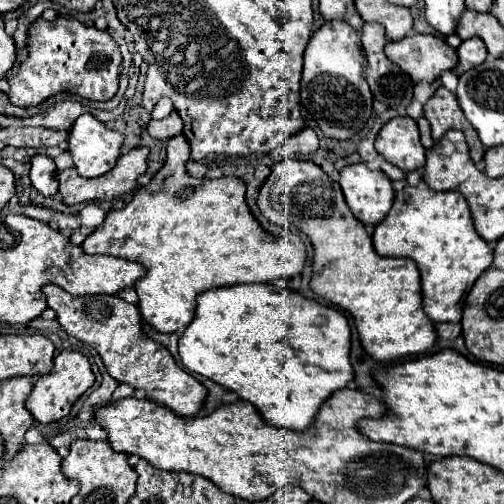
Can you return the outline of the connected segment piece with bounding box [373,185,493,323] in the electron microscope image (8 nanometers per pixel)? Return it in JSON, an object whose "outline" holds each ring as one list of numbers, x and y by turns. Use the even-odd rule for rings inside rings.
{"outline":[[407,185,403,191,399,191,395,195,395,203,393,203,387,219,383,219,383,223,379,223,375,227,373,247,381,257,409,257,417,263,419,273,421,273,421,283,423,283,423,291,421,291,423,309,431,321,459,323,461,311,463,311,463,301,465,301,465,295,469,293,469,287,493,263,493,249,477,235,465,197,461,193,451,193,451,191,435,193,429,187,409,187]]}

